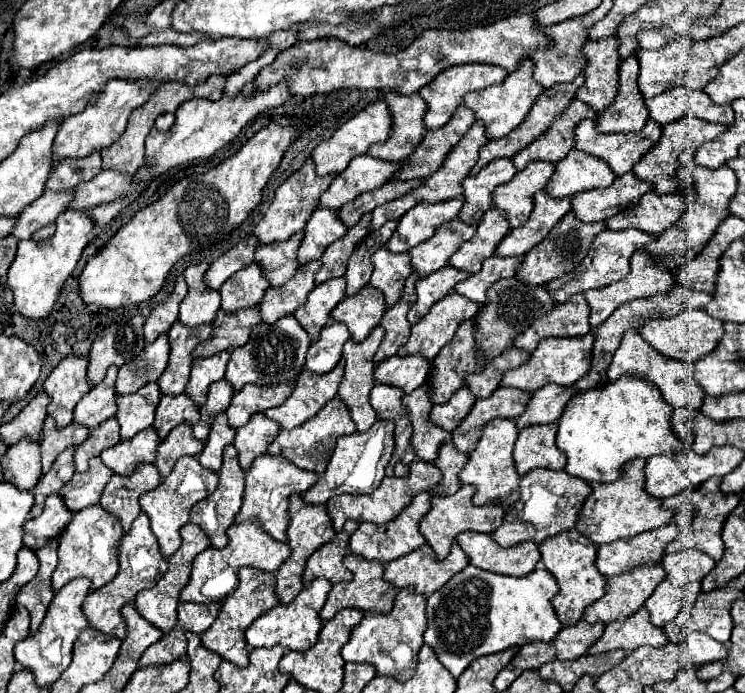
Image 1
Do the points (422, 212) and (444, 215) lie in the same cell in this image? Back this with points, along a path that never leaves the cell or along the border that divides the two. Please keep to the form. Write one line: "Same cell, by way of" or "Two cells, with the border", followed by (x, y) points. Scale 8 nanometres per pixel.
Same cell, by way of (433, 212)

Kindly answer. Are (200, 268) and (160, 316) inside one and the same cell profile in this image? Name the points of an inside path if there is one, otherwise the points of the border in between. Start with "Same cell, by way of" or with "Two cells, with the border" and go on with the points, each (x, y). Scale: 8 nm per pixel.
Two cells, with the border (178, 320), (181, 301), (183, 301), (183, 299), (187, 296), (188, 293), (188, 285), (185, 276), (182, 274)

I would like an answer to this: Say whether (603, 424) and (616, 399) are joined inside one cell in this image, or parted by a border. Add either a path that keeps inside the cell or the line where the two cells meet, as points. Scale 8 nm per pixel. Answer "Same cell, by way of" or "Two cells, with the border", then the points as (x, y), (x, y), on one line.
Same cell, by way of (602, 417)

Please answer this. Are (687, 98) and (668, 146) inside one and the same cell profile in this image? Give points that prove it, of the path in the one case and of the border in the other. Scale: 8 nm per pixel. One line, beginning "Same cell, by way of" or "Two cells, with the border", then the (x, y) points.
Two cells, with the border (662, 126), (686, 116), (693, 116), (709, 123), (728, 126)

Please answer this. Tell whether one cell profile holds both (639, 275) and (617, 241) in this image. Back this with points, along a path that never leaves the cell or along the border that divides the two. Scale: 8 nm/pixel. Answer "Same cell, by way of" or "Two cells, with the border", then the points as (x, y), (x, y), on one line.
Two cells, with the border (584, 294), (593, 289), (602, 289), (613, 283), (621, 282), (621, 279), (624, 279), (631, 270), (630, 262), (632, 256), (637, 251), (644, 250)

